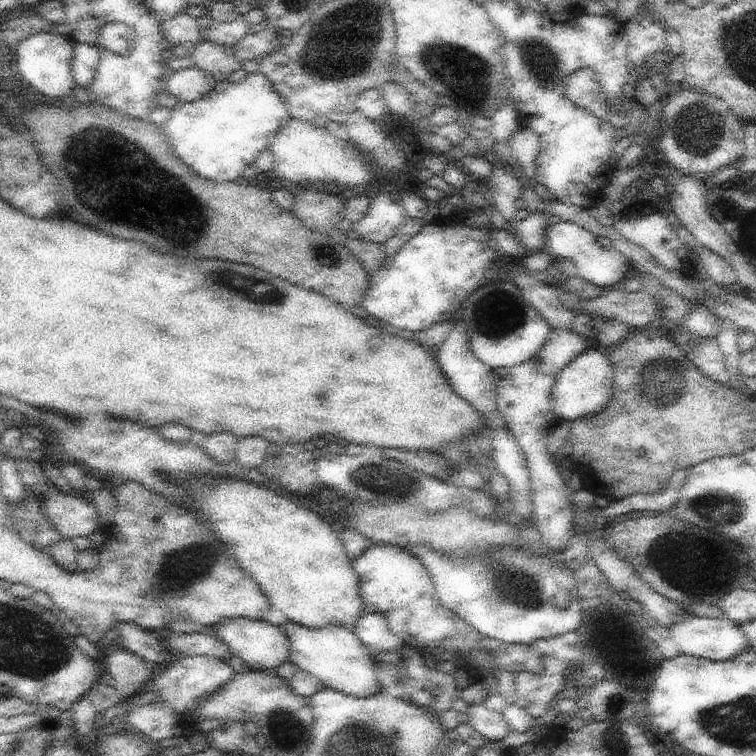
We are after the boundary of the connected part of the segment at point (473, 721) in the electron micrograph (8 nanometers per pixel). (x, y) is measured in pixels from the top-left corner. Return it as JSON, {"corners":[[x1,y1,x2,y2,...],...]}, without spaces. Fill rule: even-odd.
{"corners":[[483,704,479,706,469,706,465,716,469,726,473,726,481,736,485,736,487,740,491,740,493,744,497,744,499,740,503,740,503,736,507,736,511,732,507,720,503,718,503,714,493,712,489,708,485,708]]}

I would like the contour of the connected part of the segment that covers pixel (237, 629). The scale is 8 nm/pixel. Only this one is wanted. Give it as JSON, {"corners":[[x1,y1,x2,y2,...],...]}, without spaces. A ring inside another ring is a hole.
{"corners":[[233,618,213,626,217,638,225,642,235,656,239,656,249,672,273,672,275,668,289,662,291,642,281,626,273,626,267,620,249,620,249,618]]}

